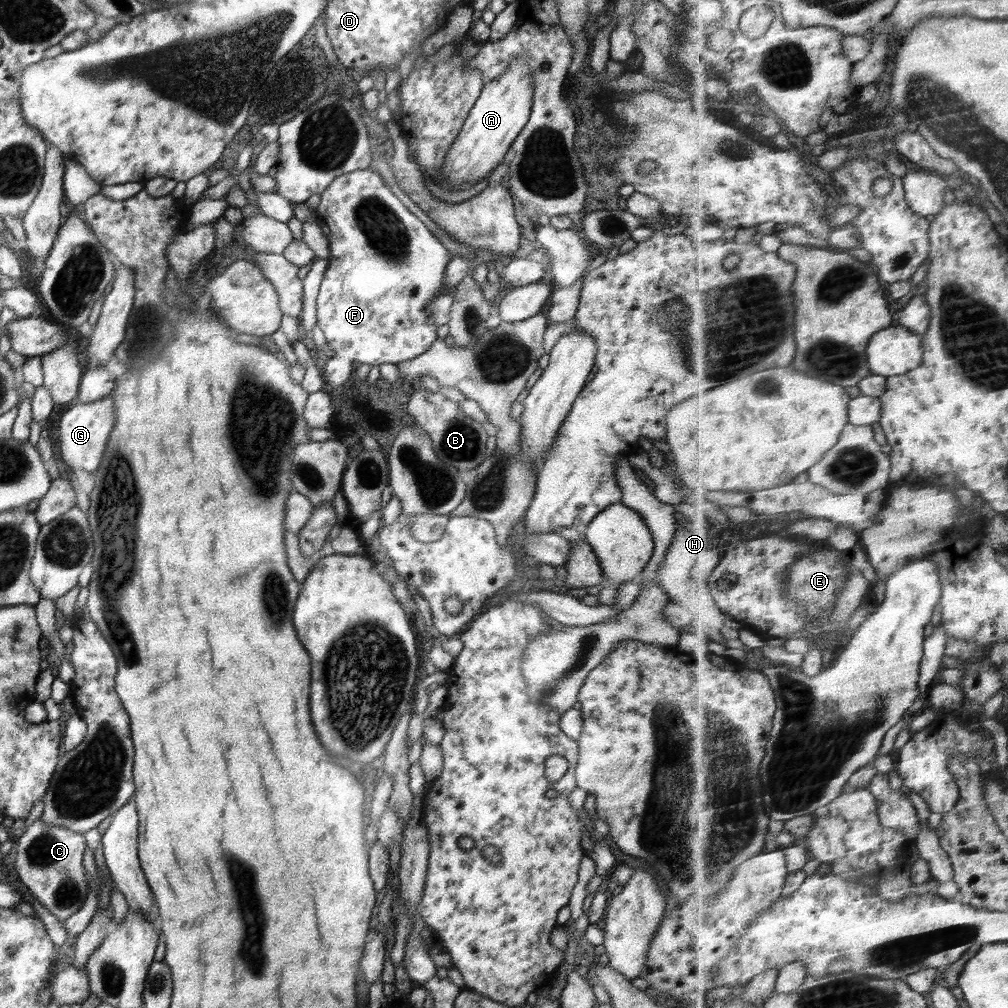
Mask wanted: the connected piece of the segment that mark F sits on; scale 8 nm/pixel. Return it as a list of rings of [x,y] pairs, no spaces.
[[[358,169],[337,176],[322,194],[315,211],[318,226],[329,242],[328,265],[317,297],[317,324],[335,352],[323,368],[326,382],[334,388],[346,384],[357,364],[398,364],[424,354],[438,339],[429,302],[447,291],[444,274],[449,251],[440,240],[390,191],[371,169]]]

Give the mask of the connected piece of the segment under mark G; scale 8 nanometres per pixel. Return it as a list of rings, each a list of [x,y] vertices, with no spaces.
[[[112,395],[104,397],[102,400],[96,402],[82,404],[80,402],[72,405],[70,409],[62,414],[60,418],[60,425],[56,432],[56,443],[60,448],[60,456],[64,461],[65,465],[68,465],[72,472],[76,468],[82,468],[90,474],[94,473],[96,468],[99,467],[101,460],[103,460],[105,448],[107,448],[107,442],[110,438],[112,429],[114,428],[115,422],[115,398]]]

